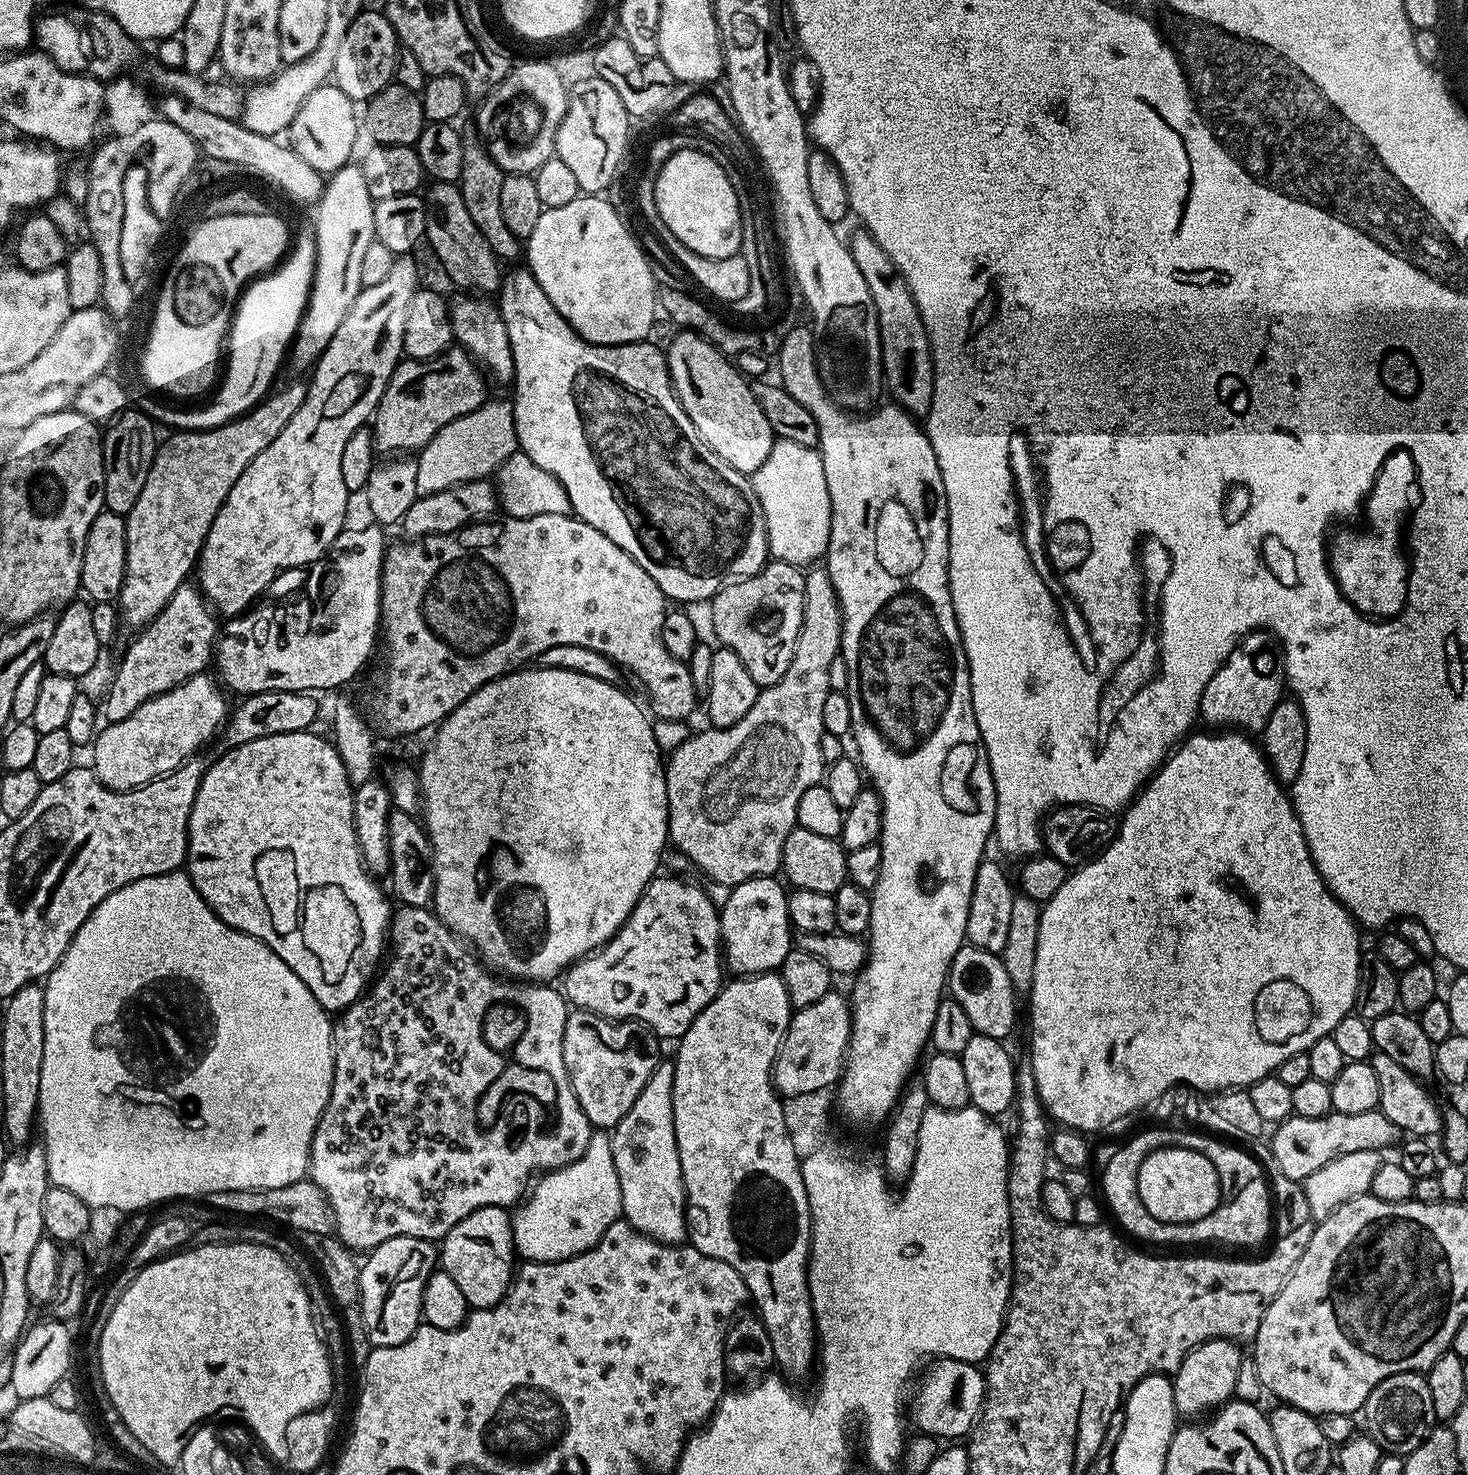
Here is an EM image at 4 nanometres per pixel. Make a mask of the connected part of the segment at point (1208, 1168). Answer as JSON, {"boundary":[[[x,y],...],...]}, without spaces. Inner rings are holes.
{"boundary":[[[1158,1148],[1149,1154],[1142,1162],[1137,1176],[1138,1194],[1142,1198],[1142,1206],[1154,1214],[1162,1222],[1171,1224],[1189,1224],[1198,1218],[1206,1218],[1214,1209],[1219,1208],[1222,1203],[1222,1185],[1218,1178],[1218,1170],[1214,1170],[1214,1162],[1194,1150],[1182,1148]]]}

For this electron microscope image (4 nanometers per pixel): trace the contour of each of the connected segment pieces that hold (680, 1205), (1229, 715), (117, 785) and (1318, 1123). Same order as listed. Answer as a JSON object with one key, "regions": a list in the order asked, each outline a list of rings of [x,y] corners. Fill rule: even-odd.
{"regions":[[[[661,1059],[654,1074],[642,1086],[642,1094],[634,1098],[634,1106],[626,1110],[626,1118],[611,1129],[614,1170],[622,1190],[622,1216],[642,1234],[663,1244],[683,1244],[688,1235],[688,1219],[684,1209],[684,1175],[678,1158],[678,1142],[674,1134],[674,1063]]],[[[1267,630],[1250,632],[1239,640],[1236,649],[1228,655],[1226,662],[1214,674],[1214,678],[1206,682],[1198,716],[1201,721],[1208,723],[1205,725],[1216,730],[1247,730],[1252,734],[1260,734],[1270,718],[1271,711],[1281,702],[1285,692],[1284,653],[1279,640]]],[[[194,675],[177,688],[142,702],[130,718],[122,718],[113,724],[105,723],[97,731],[90,745],[90,767],[105,788],[115,792],[141,788],[159,776],[170,774],[177,766],[197,755],[203,744],[211,742],[212,735],[223,729],[230,715],[230,704],[224,701],[225,693],[218,687],[217,681],[209,676]]],[[[1330,1111],[1322,1118],[1302,1118],[1291,1115],[1288,1119],[1275,1125],[1270,1141],[1272,1158],[1278,1162],[1286,1178],[1302,1182],[1314,1170],[1322,1170],[1326,1162],[1334,1162],[1342,1154],[1358,1154],[1358,1150],[1385,1150],[1393,1144],[1399,1145],[1402,1133],[1386,1114],[1367,1112],[1366,1114],[1342,1114]]]]}

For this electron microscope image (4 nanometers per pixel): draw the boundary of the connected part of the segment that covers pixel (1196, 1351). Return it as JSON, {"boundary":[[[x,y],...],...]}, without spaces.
{"boundary":[[[1207,1340],[1186,1354],[1182,1366],[1178,1366],[1171,1377],[1174,1406],[1181,1417],[1196,1418],[1199,1412],[1207,1408],[1219,1409],[1237,1395],[1236,1375],[1240,1372],[1240,1348],[1239,1343],[1231,1340]]]}

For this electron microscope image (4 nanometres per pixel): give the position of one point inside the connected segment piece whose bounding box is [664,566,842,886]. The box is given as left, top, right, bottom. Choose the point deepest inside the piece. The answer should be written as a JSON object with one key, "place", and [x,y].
{"place":[733,793]}

